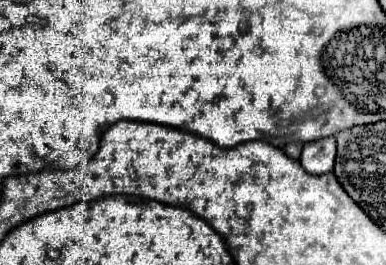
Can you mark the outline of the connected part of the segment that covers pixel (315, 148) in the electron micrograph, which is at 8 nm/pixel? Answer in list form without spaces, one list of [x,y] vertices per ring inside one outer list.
[[[322,138],[320,142],[304,144],[298,162],[310,174],[324,174],[324,172],[332,172],[334,158],[336,158],[336,140]]]

